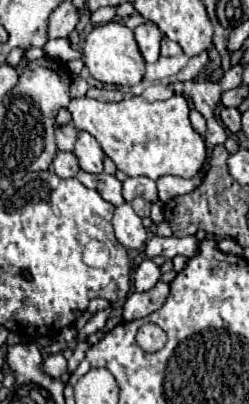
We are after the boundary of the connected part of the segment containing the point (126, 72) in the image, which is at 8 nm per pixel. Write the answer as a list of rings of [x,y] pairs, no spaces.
[[[110,21],[106,25],[96,25],[88,33],[88,37],[84,41],[84,65],[88,67],[88,71],[94,79],[108,83],[108,85],[124,85],[124,87],[138,85],[142,81],[142,75],[146,69],[146,63],[138,51],[134,33],[118,21]]]

